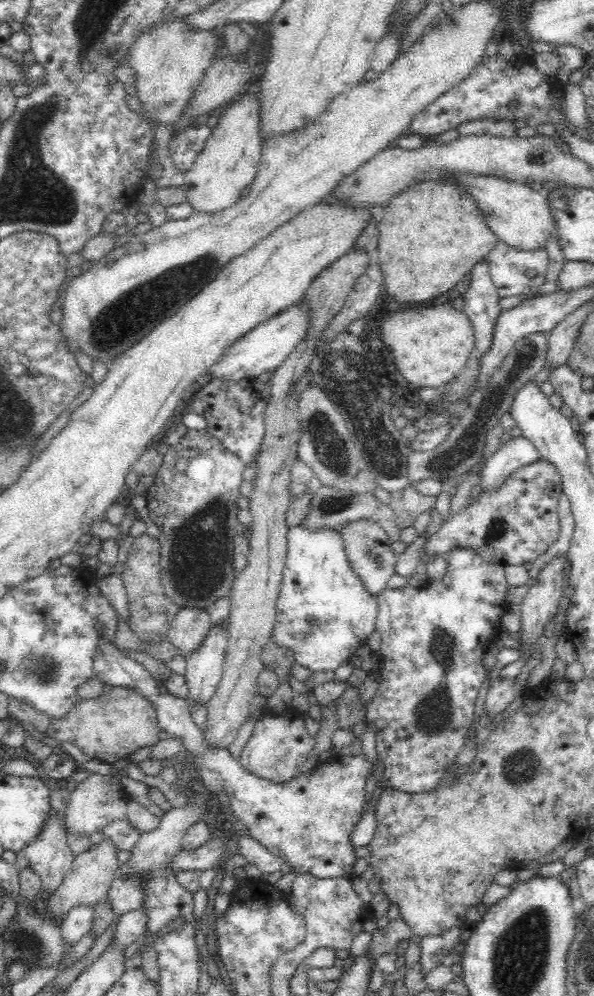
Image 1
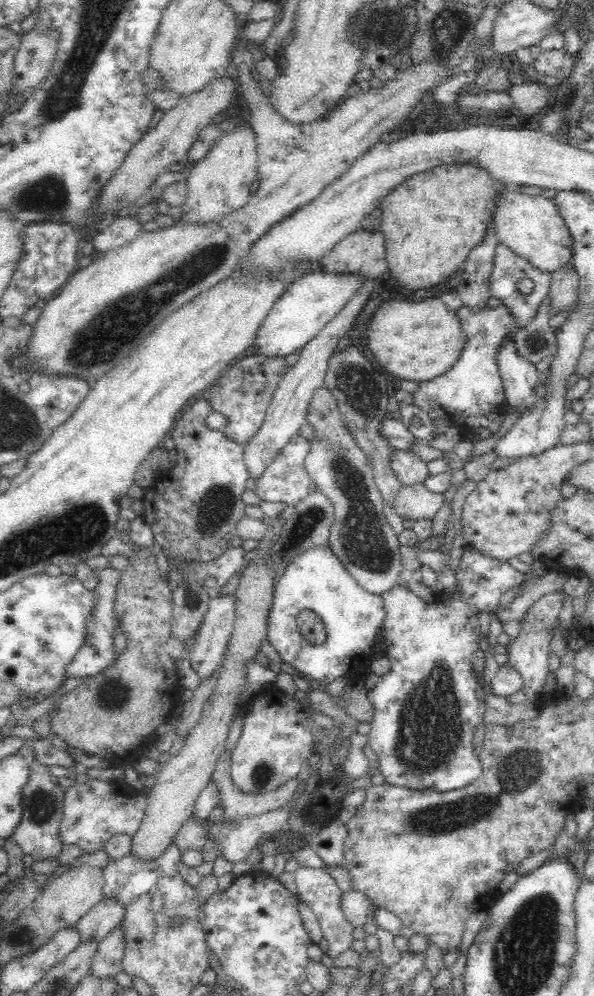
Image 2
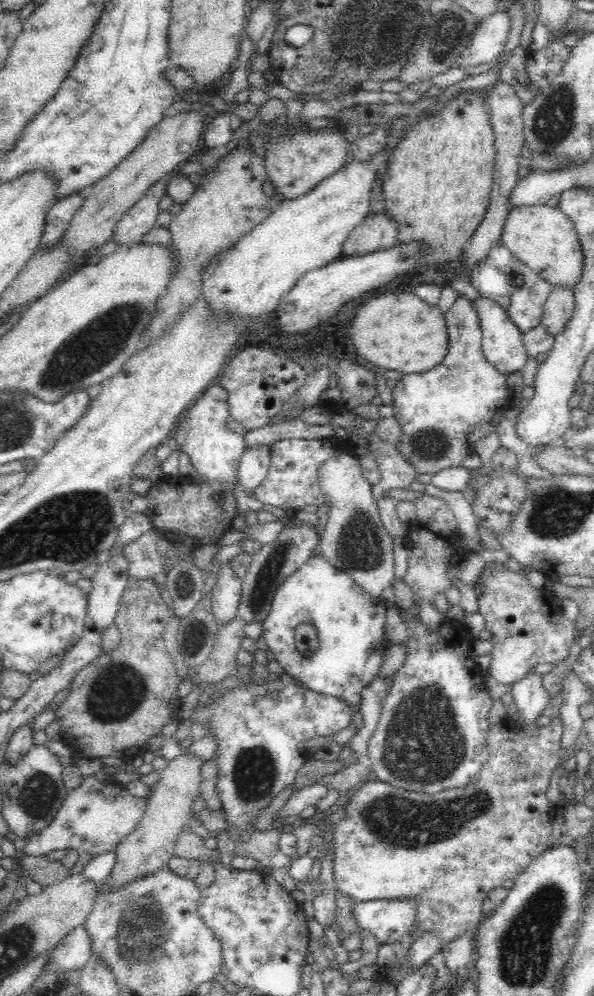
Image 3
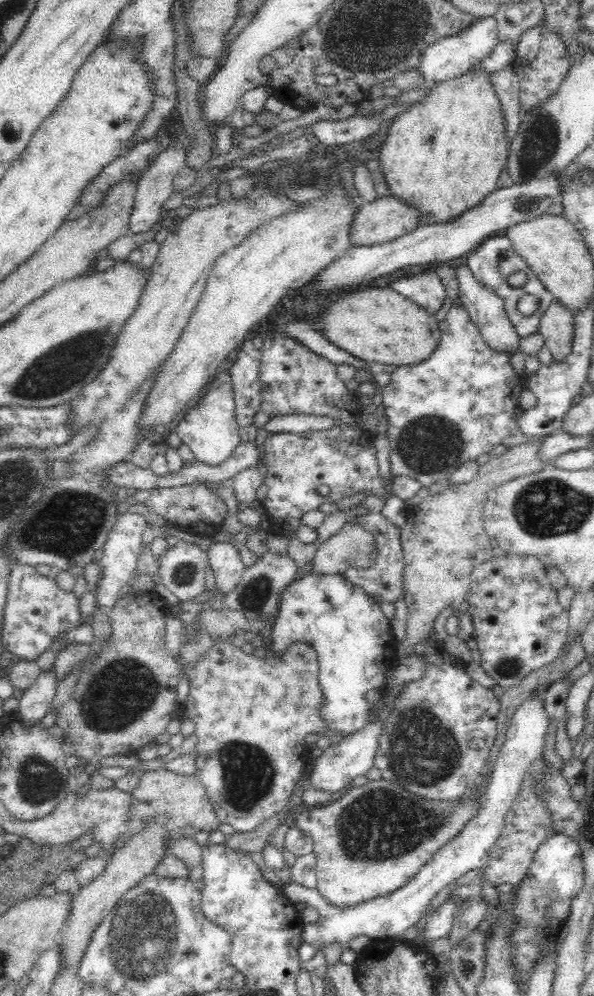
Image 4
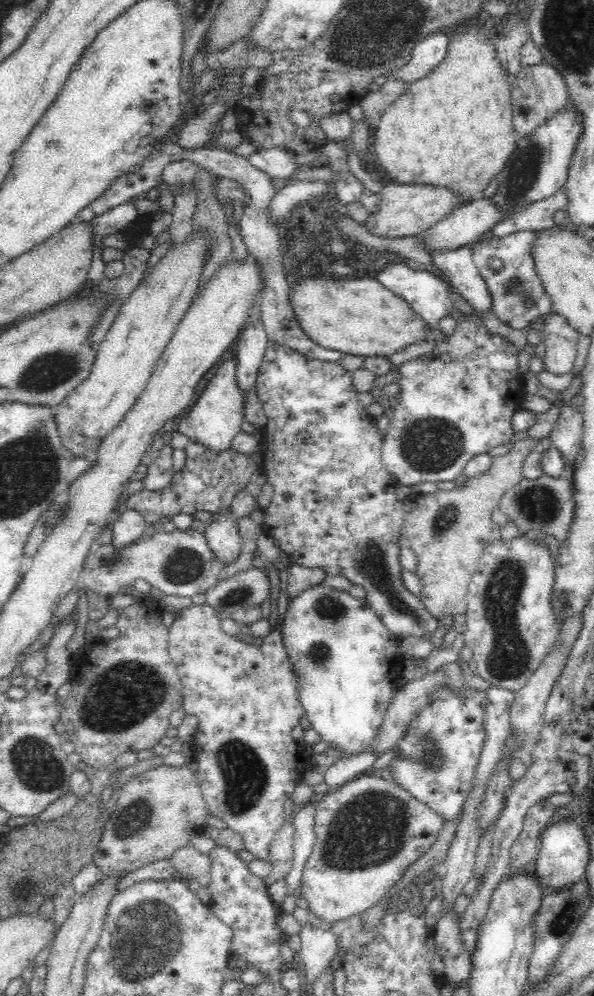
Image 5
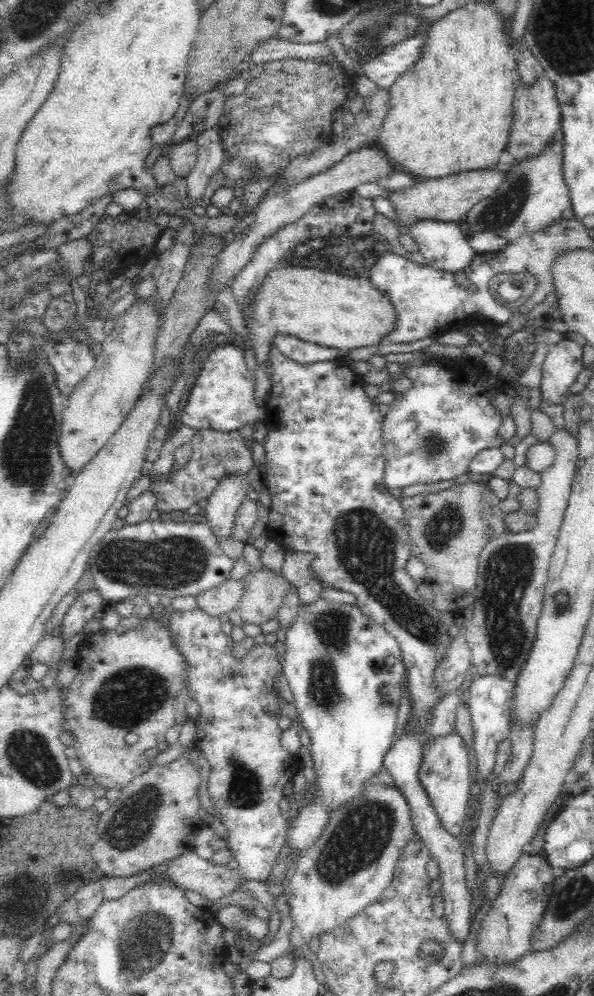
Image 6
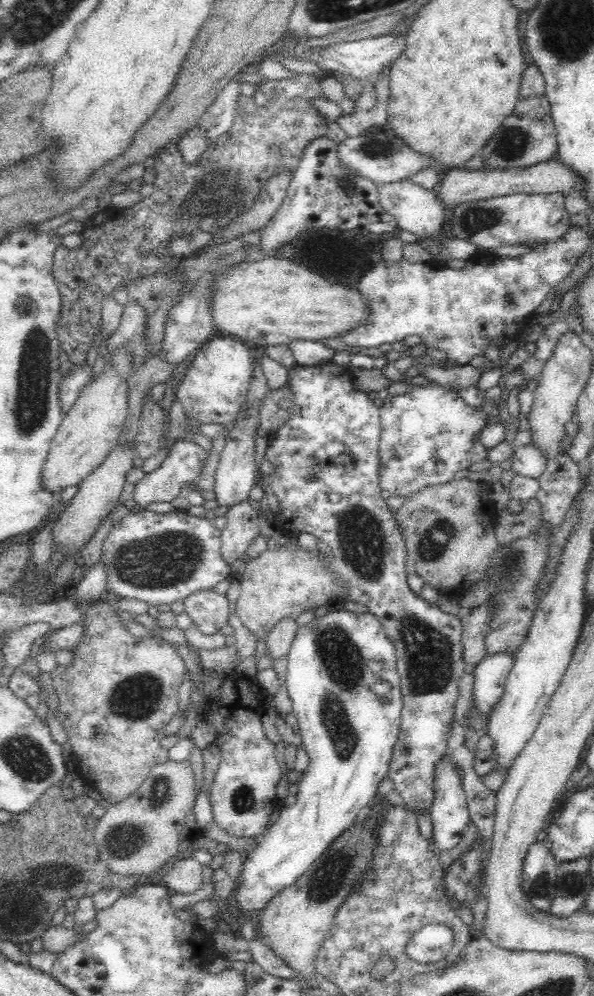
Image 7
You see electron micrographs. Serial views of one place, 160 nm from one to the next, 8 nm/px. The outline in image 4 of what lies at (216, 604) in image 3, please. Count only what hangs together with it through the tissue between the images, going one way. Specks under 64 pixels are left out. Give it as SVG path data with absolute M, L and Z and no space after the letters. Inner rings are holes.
M211 540L207 549L209 566L216 576L219 598L223 598L224 594L228 594L234 588L234 584L241 580L246 567L242 563L240 552L232 542Z

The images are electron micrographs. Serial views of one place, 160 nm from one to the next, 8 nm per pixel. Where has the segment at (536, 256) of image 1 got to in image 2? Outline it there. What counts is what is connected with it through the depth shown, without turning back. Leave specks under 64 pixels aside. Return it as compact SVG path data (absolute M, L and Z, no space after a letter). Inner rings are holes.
M498 243L495 248L493 258L493 270L488 278L488 287L490 287L491 297L502 301L502 305L512 315L512 323L514 327L524 328L537 315L538 309L549 297L549 286L551 285L551 273L542 272L532 267L526 259L518 256L514 251L511 251L505 244ZM522 278L530 278L534 282L534 288L530 294L523 294L518 290L516 284Z

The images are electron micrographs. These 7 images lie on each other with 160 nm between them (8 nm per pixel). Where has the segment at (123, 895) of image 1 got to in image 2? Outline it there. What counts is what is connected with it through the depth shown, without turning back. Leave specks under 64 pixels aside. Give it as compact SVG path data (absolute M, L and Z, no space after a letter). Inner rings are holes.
M104 897L96 906L93 906L75 924L78 931L78 944L84 941L99 943L124 916L124 907L112 897Z

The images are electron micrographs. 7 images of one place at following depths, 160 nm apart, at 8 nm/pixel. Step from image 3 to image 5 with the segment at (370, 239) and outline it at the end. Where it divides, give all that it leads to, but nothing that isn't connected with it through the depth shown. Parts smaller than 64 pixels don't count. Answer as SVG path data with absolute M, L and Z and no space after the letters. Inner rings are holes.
M390 182L385 184L381 199L375 213L367 218L365 228L376 236L384 238L400 238L400 236L415 236L427 231L440 219L446 218L453 210L468 204L469 198L463 200L445 186L433 184L400 184Z

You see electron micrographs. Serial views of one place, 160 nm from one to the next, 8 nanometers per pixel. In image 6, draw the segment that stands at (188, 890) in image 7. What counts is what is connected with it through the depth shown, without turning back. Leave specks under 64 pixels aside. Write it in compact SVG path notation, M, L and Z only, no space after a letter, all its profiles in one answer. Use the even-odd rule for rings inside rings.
M189 850L171 859L163 870L163 878L172 881L178 888L201 894L211 903L230 894L243 881L236 869L229 870L226 865L213 864Z

